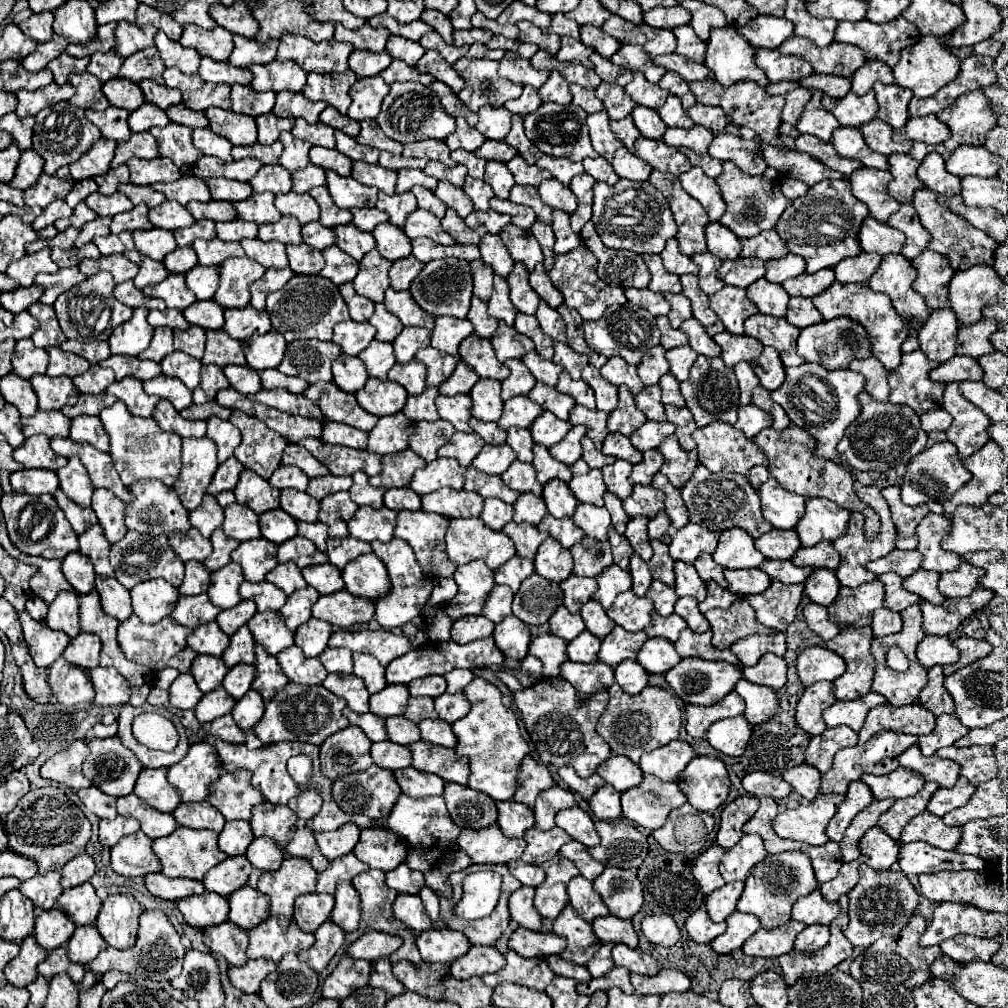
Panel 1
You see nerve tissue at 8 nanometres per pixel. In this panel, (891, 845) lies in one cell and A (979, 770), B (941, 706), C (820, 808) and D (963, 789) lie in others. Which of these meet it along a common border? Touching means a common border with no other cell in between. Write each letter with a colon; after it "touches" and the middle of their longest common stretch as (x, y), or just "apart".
A: apart
B: apart
C: apart
D: apart

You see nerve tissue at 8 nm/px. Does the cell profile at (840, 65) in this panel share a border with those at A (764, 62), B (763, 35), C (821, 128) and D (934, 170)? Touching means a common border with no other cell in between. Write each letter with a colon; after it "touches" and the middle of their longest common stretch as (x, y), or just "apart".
A: touches (798, 55)
B: touches (784, 40)
C: apart
D: apart

